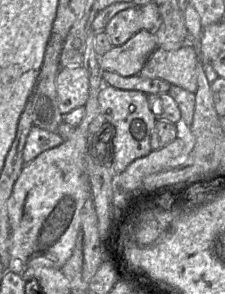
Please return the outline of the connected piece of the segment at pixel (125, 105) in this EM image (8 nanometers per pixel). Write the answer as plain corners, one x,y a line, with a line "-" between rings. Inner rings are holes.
103,84
98,92
99,112
108,127
112,127
113,176
121,173
134,160
144,157
151,150
150,138
156,118
151,112
148,95
137,90
121,90

